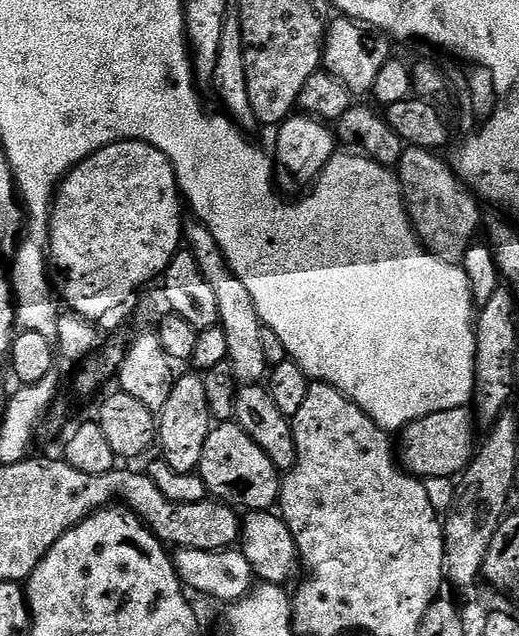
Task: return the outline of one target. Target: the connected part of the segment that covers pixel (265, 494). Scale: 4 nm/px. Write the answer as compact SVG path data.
M222 421L210 428L207 443L203 443L199 472L209 497L238 511L269 511L278 504L282 474L275 463L271 463L267 451L263 451L263 447L259 447L259 443L255 443L251 435L233 421Z

